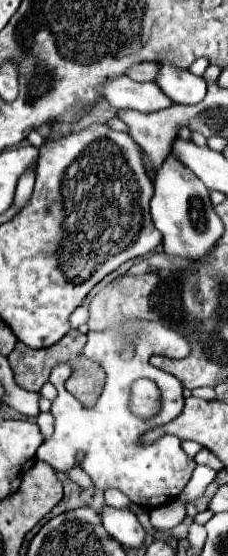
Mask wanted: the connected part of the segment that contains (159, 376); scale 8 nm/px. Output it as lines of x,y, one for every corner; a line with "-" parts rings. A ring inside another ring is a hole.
127,326
121,332
89,332
87,344
83,348
83,356
97,362
107,372
105,390
95,408
83,408
79,400
75,400
65,389
65,382
72,374
69,364
60,363
51,370
49,382
57,388
57,398
53,400
51,414
55,418
55,432
51,440
43,442
37,450
37,460
47,460
57,472
67,472
75,466
83,468
93,480
95,488
121,490
131,502
151,510
163,506
167,500
173,500
191,480
195,470
195,460
187,456
181,448
181,440
173,434
165,434
153,444
141,444
141,436
155,426
165,426
183,410
183,384
173,376
149,364
145,354
135,354
131,360
121,358
121,350
127,344
137,344
135,326
-
139,378
153,380
163,392
163,412
155,416
155,420
139,420
131,416
127,404
131,394
131,384
-
77,454
83,454
83,460
77,460

